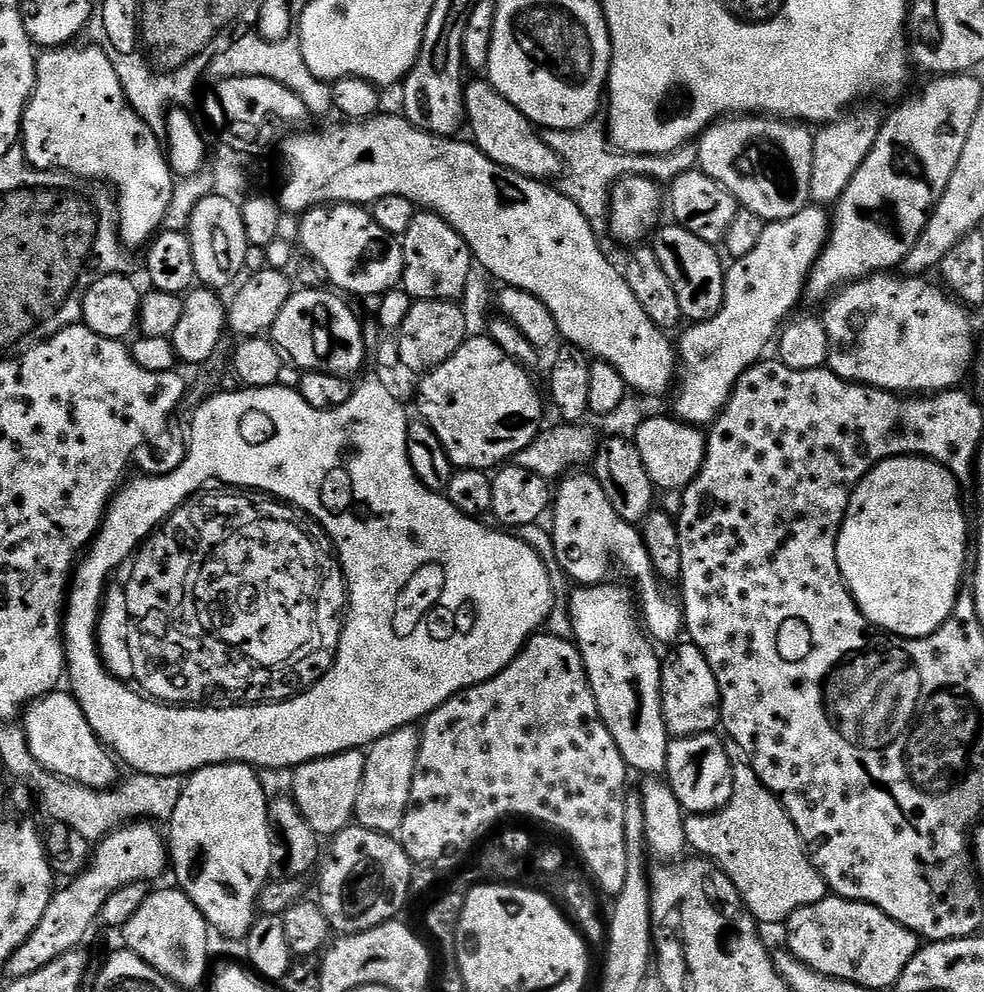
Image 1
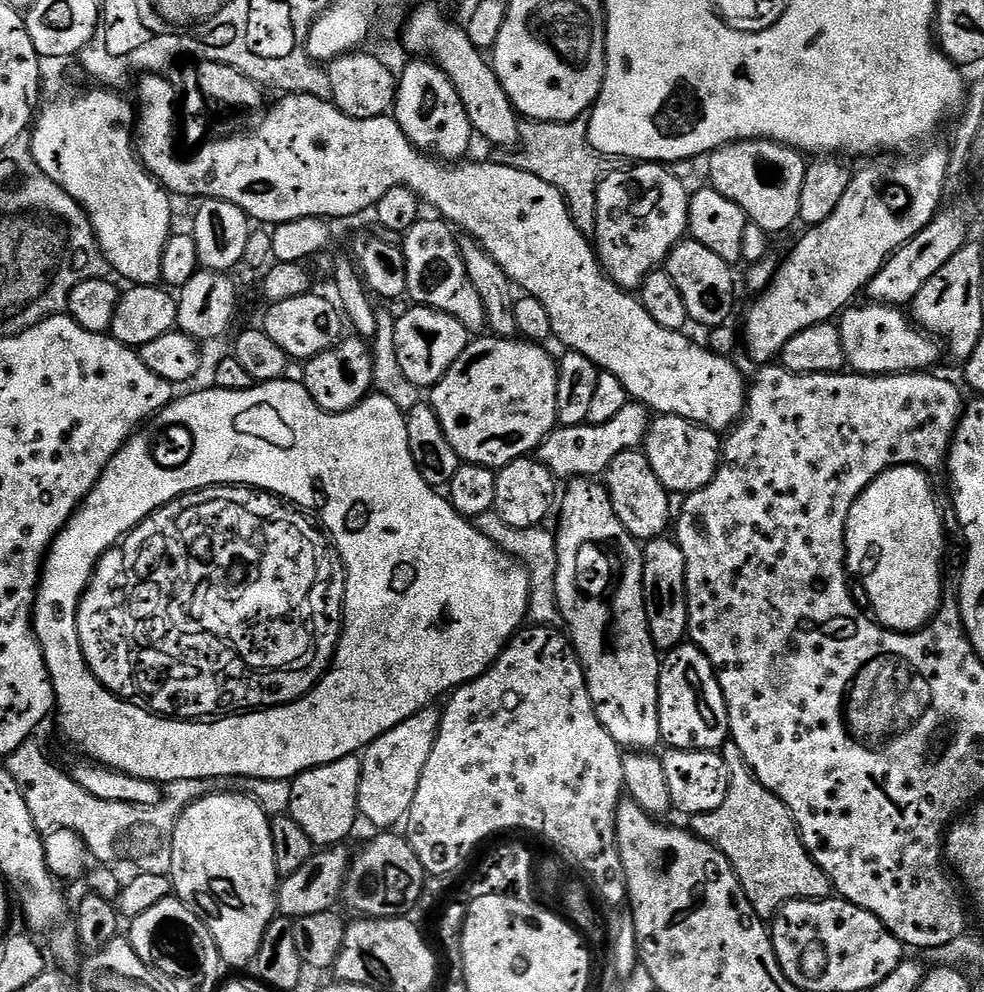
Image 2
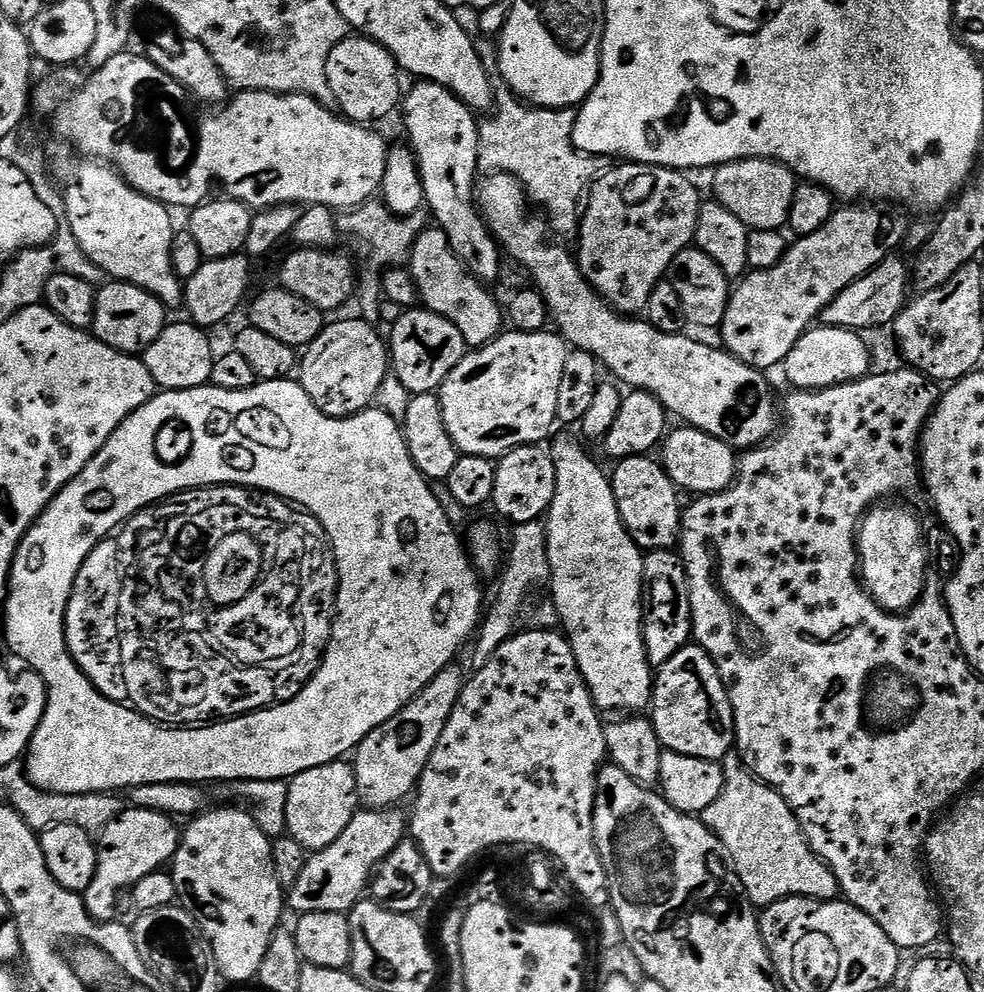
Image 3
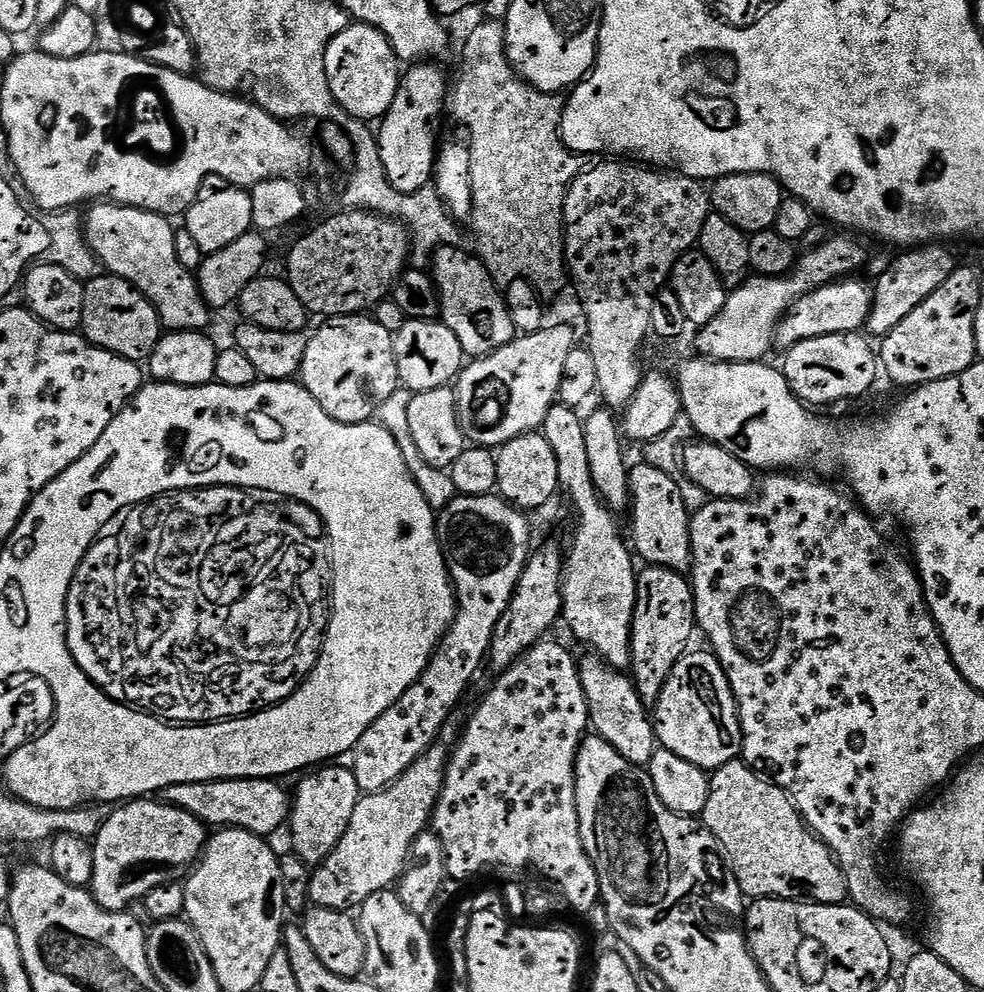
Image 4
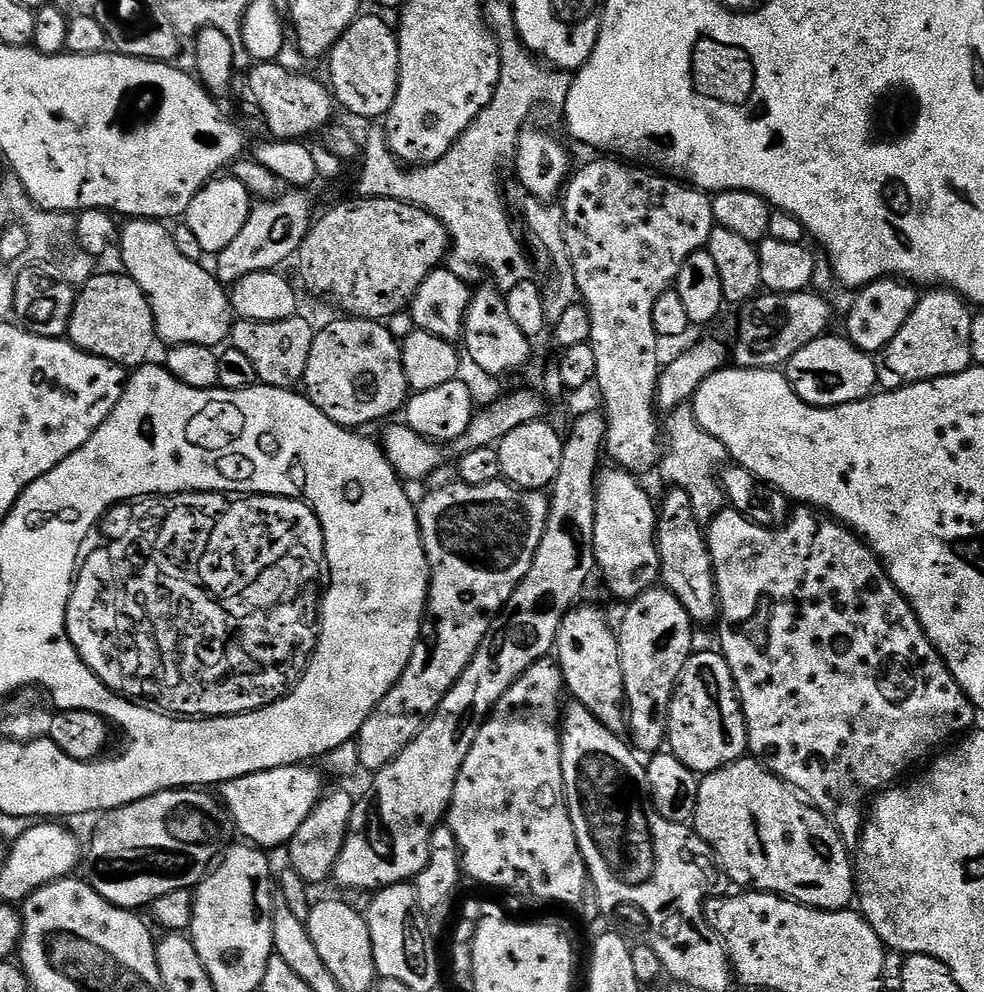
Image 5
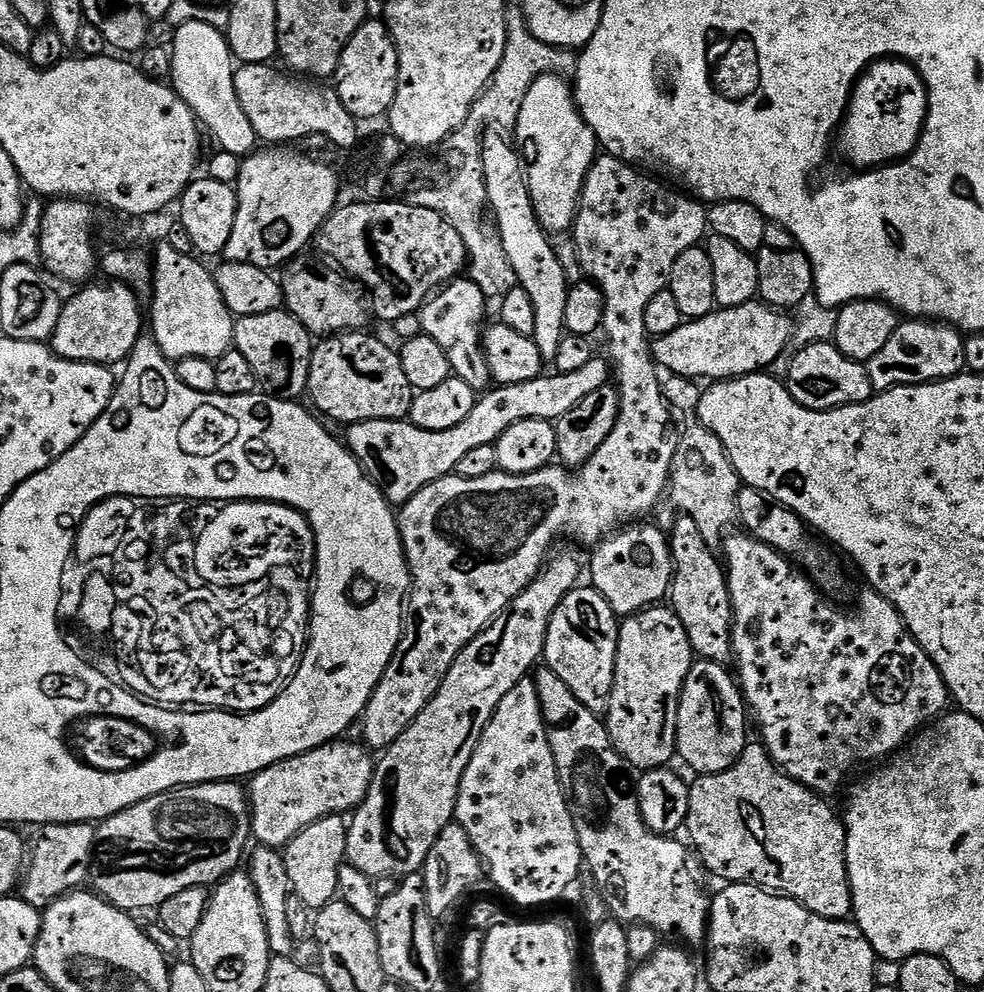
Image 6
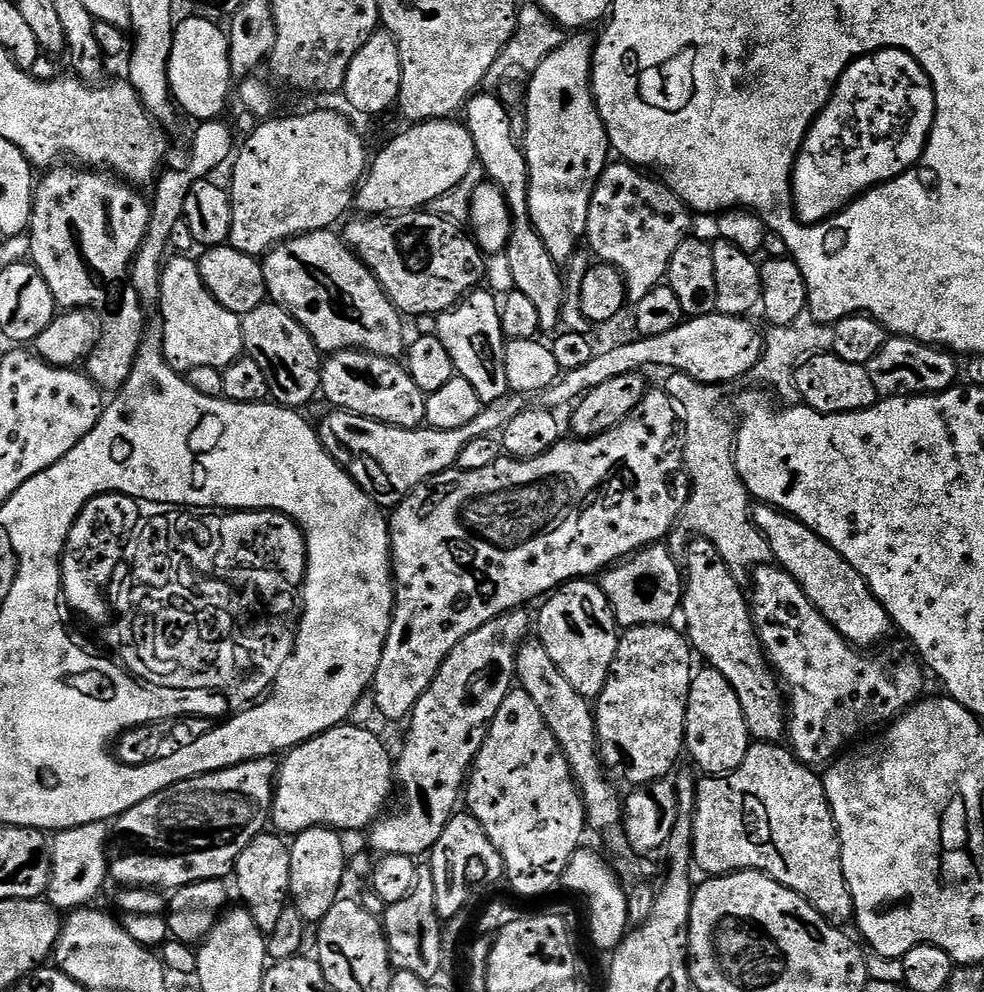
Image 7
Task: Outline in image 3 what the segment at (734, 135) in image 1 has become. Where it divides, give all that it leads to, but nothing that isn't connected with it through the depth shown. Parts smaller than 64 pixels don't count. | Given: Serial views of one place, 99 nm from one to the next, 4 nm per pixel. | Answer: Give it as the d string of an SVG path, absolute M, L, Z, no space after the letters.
M762 158L735 160L721 164L713 176L716 176L712 180L715 203L726 206L734 218L742 218L749 230L780 230L787 225L798 177L780 161Z

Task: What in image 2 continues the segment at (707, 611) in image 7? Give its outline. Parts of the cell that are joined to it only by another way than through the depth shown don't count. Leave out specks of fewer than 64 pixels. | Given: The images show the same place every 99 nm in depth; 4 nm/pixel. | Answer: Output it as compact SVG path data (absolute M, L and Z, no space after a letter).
M643 451L623 452L614 458L614 462L610 462L608 471L602 477L603 483L606 485L610 494L610 502L614 506L614 514L618 514L618 522L622 522L622 526L626 526L626 530L638 542L647 542L663 537L664 532L669 531L670 521L674 516L674 504L670 501L670 494L662 486L662 482L658 482L658 474L654 474L654 466L650 466L650 462L644 456Z

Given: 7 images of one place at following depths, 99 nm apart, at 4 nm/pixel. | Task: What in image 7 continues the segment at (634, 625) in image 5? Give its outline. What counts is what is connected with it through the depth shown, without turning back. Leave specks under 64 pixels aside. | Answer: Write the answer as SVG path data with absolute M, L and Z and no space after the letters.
M667 624L629 628L619 637L616 657L608 681L594 700L596 743L605 773L617 785L647 786L663 780L676 764L684 747L684 719L688 709L688 691L692 685L694 653L685 637Z

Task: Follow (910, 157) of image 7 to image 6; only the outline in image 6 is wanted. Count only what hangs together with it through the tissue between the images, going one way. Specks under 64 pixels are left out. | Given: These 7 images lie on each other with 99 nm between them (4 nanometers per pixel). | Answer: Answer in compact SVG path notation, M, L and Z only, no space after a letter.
M895 58L877 60L856 81L848 112L838 129L836 148L858 170L870 170L896 163L916 148L928 116L928 90L920 73L907 61Z

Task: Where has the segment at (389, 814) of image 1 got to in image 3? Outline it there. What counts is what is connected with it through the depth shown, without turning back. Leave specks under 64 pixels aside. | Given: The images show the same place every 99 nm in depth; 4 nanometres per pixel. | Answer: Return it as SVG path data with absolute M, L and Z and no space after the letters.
M444 668L390 722L382 722L356 747L356 798L365 809L395 808L415 793L422 770L430 762L430 754L434 754L434 746L438 746L438 738L442 738L442 730L446 730L446 722L464 689L466 676L458 668Z

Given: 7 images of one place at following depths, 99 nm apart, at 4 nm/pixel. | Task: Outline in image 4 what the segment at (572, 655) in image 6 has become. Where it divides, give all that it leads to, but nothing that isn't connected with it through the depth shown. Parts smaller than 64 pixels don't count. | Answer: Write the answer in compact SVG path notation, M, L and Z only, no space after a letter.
M588 654L585 660L579 661L579 665L582 690L588 699L591 731L610 742L610 746L614 746L614 750L618 750L618 754L622 754L626 762L648 765L658 747L656 726L649 709L632 683L631 675L611 668L595 654Z

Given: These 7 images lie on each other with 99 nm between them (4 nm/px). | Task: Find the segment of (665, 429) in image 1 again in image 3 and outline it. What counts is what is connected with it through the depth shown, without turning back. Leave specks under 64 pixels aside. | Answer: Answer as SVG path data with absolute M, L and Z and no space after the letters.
M673 427L662 441L662 463L668 477L676 483L677 489L685 493L696 492L692 494L697 497L713 496L716 492L726 491L738 475L738 456L734 449L726 442L697 428L676 427L680 428Z

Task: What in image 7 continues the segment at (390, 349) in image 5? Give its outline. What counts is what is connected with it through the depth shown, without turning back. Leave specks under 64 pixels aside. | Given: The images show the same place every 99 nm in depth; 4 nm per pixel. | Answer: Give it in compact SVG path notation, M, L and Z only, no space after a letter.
M359 350L331 353L323 361L320 369L320 392L332 403L333 409L353 412L395 428L421 427L425 423L426 394L416 385L407 367L403 363L396 363L400 362L386 356L375 356Z

